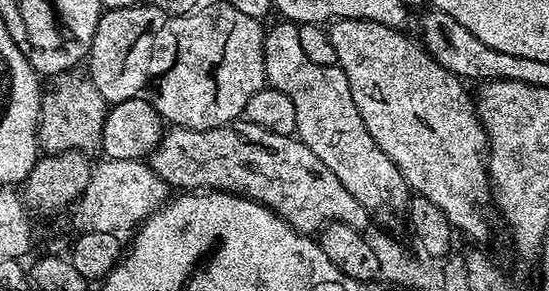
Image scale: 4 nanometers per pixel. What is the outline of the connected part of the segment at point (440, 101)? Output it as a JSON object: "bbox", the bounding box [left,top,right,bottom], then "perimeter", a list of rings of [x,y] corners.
{"bbox":[329,19,489,237],"perimeter":[[[337,19],[329,27],[333,50],[337,53],[337,66],[349,81],[353,105],[357,105],[365,129],[372,135],[373,141],[392,159],[405,177],[408,188],[414,194],[433,201],[433,205],[445,213],[452,228],[459,230],[460,227],[467,235],[483,237],[487,233],[487,223],[475,211],[475,202],[479,199],[475,190],[482,183],[484,186],[489,179],[485,168],[487,135],[483,132],[474,108],[469,107],[468,100],[467,103],[463,99],[459,100],[456,94],[461,86],[459,76],[437,65],[431,55],[416,42],[410,43],[403,33],[402,30],[365,19]]]}

